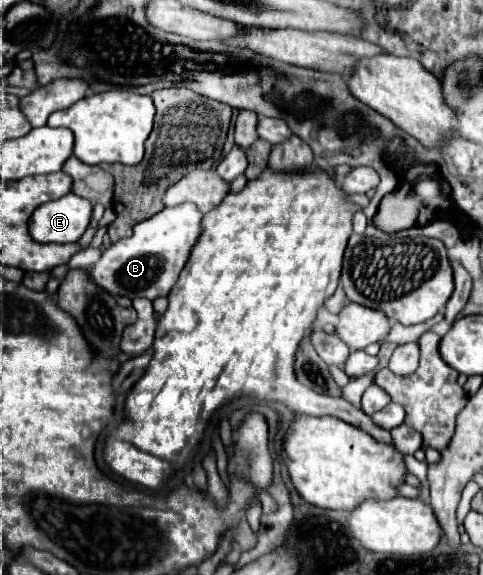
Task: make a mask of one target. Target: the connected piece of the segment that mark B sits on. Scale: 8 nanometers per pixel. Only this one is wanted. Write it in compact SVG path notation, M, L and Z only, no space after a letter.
M193 203L165 207L151 219L137 223L135 235L105 249L103 257L93 267L89 267L91 277L111 295L127 295L131 299L147 297L151 301L157 297L167 297L203 231L201 217L203 213L197 211Z

